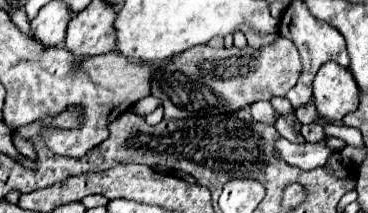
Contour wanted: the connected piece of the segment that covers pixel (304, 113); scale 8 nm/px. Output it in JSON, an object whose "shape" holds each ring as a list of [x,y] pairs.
{"shape":[[[311,100],[311,104],[305,104],[305,108],[299,108],[299,110],[295,110],[295,116],[297,116],[297,120],[299,120],[301,124],[321,122],[321,114],[317,112],[317,108],[315,108],[313,100]]]}

